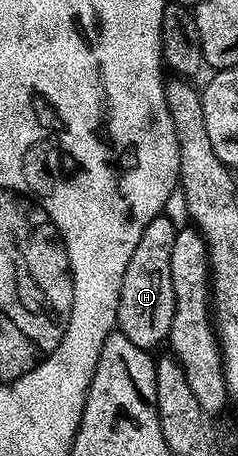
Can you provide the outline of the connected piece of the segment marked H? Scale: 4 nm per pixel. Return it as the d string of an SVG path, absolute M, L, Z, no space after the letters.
M162 214L147 222L147 230L143 230L139 246L135 246L131 262L127 262L119 294L117 328L131 342L135 342L135 346L146 350L153 350L156 344L166 343L175 314L175 286L171 282L171 250L175 247L179 228L167 217L168 215Z

